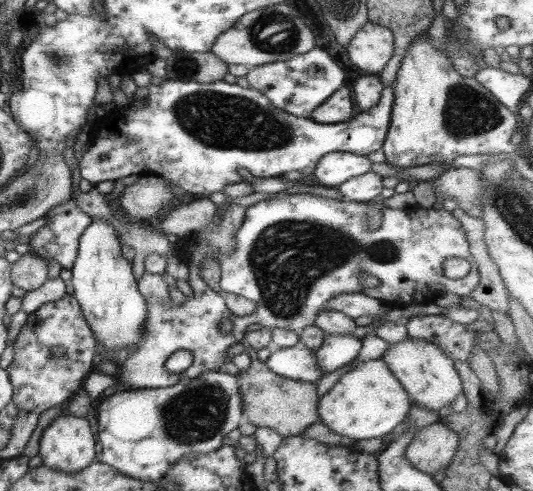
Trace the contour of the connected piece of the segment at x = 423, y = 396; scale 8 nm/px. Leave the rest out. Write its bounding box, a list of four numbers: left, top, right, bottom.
[381,337,463,412]

